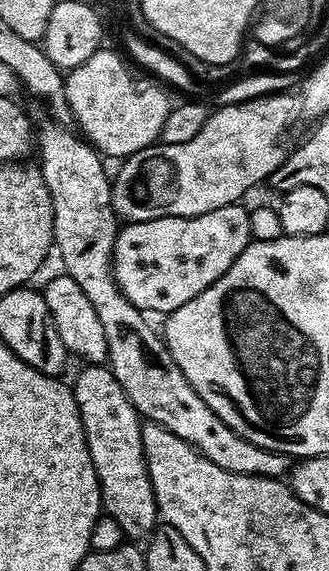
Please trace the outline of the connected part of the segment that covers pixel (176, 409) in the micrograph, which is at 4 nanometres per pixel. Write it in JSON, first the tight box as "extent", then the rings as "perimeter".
{"extent":[37,117,293,479],"perimeter":[[[44,117],[40,123],[37,123],[37,155],[38,151],[37,166],[39,172],[43,174],[43,180],[49,189],[49,197],[53,201],[54,250],[57,255],[59,251],[59,259],[63,262],[62,270],[69,277],[73,277],[77,285],[81,285],[81,293],[85,293],[85,297],[89,297],[89,301],[93,304],[93,309],[97,309],[97,317],[105,329],[106,366],[111,368],[113,377],[117,377],[121,389],[125,389],[136,411],[144,420],[169,429],[169,433],[181,437],[190,447],[194,447],[206,459],[213,461],[213,465],[221,465],[221,469],[229,469],[229,473],[241,473],[266,479],[283,479],[293,466],[292,456],[273,449],[265,449],[261,445],[253,445],[253,441],[245,441],[245,437],[229,429],[229,425],[225,425],[225,421],[221,421],[221,417],[217,417],[217,413],[213,413],[213,409],[209,409],[209,405],[201,401],[197,389],[189,385],[185,373],[181,373],[177,361],[173,361],[160,332],[156,328],[154,331],[147,324],[148,316],[136,309],[129,301],[129,297],[125,297],[125,293],[121,293],[111,262],[115,238],[121,223],[113,209],[111,179],[109,171],[107,175],[106,165],[103,164],[106,163],[104,156],[90,146],[82,134],[76,133],[70,126],[56,123],[50,117]]]}

